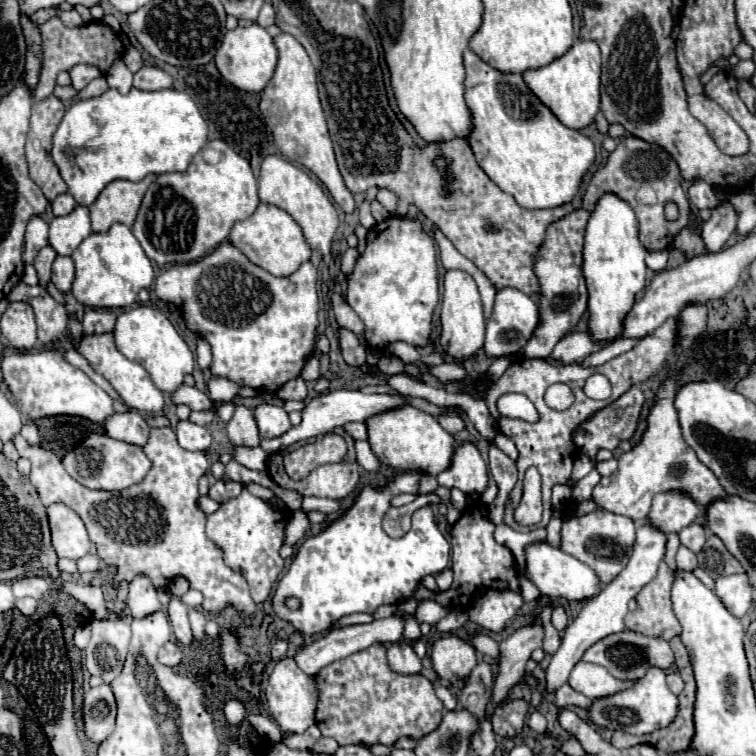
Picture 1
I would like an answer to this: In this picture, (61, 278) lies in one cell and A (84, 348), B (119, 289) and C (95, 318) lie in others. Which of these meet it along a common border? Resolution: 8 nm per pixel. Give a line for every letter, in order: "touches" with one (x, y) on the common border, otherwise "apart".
A: apart
B: touches (74, 273)
C: apart

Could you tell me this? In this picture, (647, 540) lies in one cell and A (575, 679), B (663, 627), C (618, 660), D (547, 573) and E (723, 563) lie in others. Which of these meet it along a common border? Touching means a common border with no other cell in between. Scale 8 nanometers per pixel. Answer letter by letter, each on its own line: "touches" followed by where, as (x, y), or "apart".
A: touches (571, 670)
B: touches (645, 585)
C: touches (599, 640)
D: touches (597, 594)
E: apart

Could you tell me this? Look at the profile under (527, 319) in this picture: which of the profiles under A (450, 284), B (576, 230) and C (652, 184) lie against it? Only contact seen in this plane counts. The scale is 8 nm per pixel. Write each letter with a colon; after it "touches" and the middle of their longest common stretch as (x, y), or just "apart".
A: touches (484, 333)
B: touches (534, 329)
C: apart

